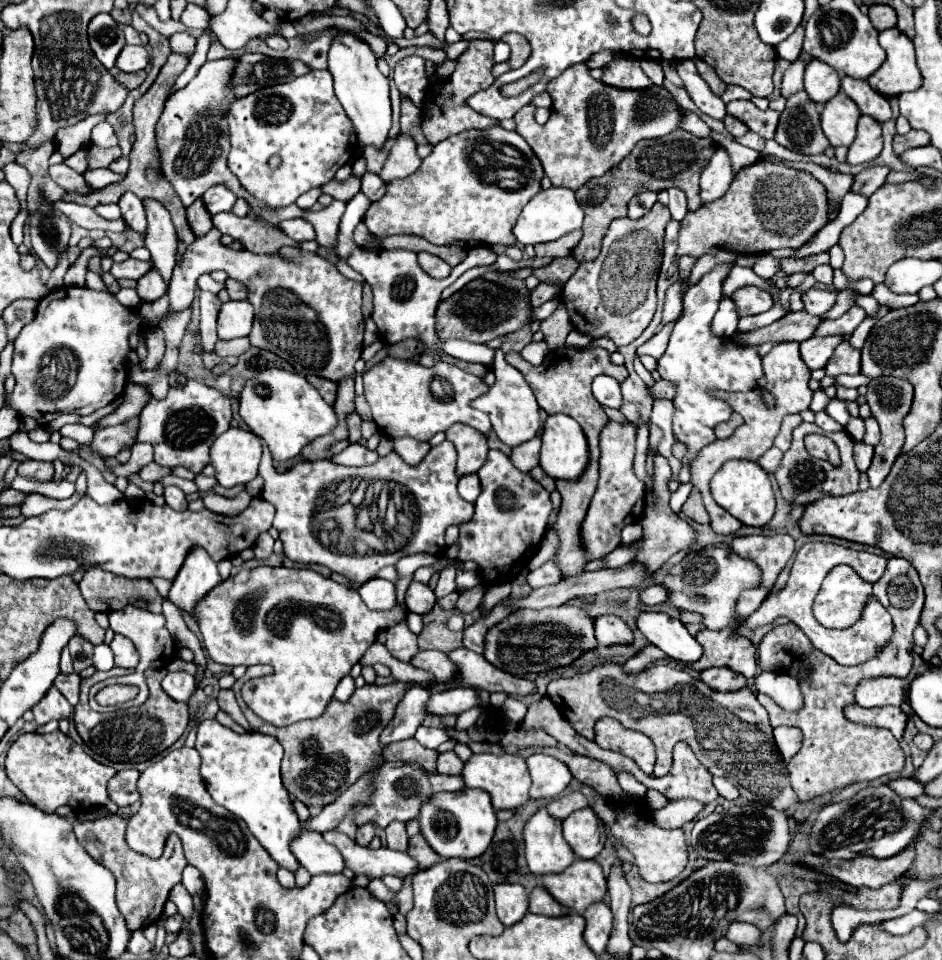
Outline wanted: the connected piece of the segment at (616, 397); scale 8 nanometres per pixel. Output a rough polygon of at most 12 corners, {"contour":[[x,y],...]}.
{"contour":[[596,376],[592,394],[602,406],[622,406],[620,384]]}

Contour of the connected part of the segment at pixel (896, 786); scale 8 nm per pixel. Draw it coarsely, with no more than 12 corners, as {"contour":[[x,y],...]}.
{"contour":[[898,778],[890,788],[902,798],[918,798],[924,784],[912,778]]}

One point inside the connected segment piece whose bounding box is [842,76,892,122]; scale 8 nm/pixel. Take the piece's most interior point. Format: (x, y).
(870, 102)

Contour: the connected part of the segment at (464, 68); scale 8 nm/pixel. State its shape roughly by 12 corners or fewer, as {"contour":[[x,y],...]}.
{"contour":[[472,40],[450,80],[430,86],[422,132],[434,146],[498,122],[466,98],[488,88],[494,44]]}

